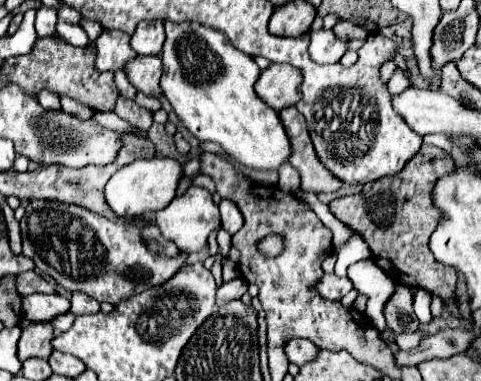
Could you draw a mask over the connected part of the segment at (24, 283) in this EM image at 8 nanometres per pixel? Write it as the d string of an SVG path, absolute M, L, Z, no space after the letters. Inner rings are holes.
M28 271L17 276L16 289L24 297L33 293L55 293L54 286L48 283L44 277Z

